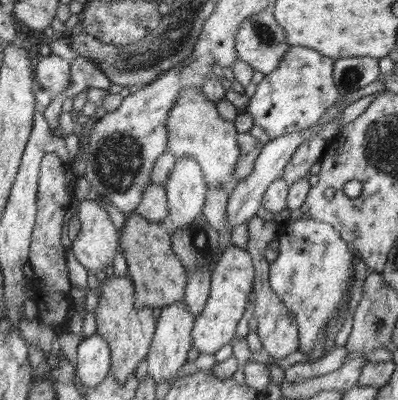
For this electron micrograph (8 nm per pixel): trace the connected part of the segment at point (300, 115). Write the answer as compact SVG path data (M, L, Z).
M290 46L285 54L282 63L257 85L256 93L250 98L245 111L252 116L253 125L260 125L270 140L285 133L313 127L342 97L333 80L336 63L333 58L300 46Z

